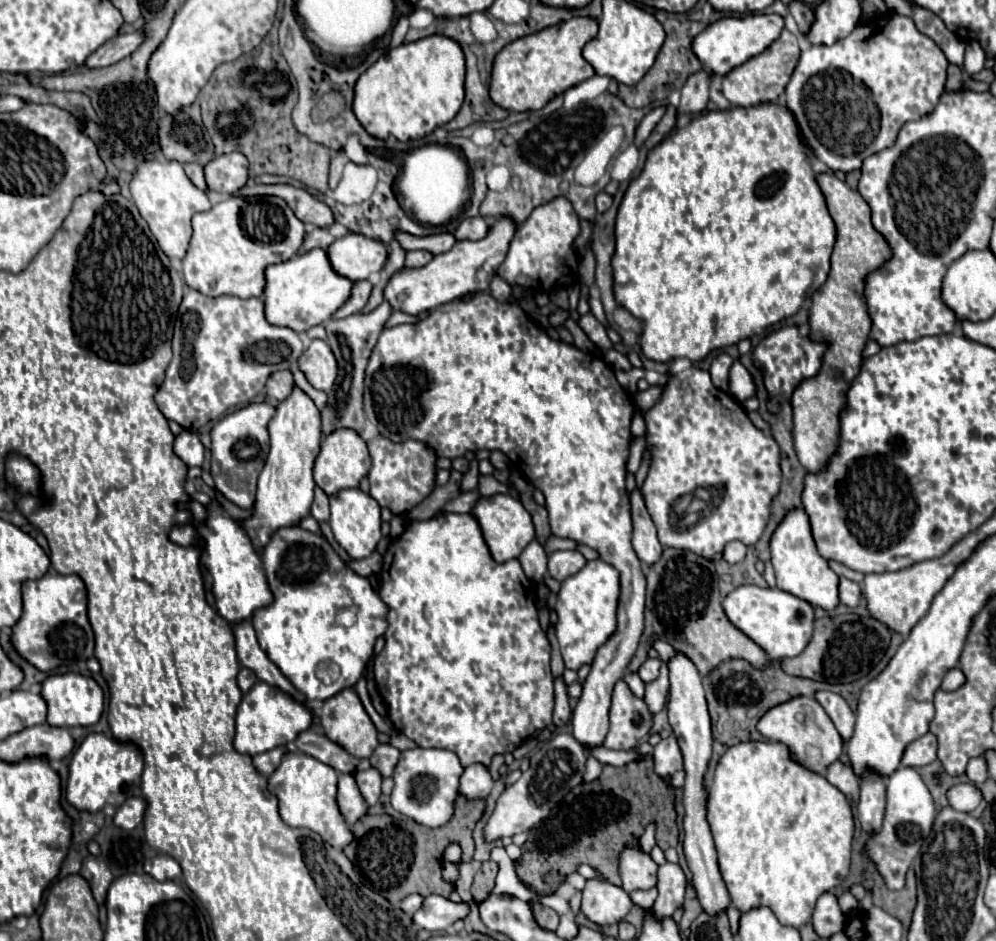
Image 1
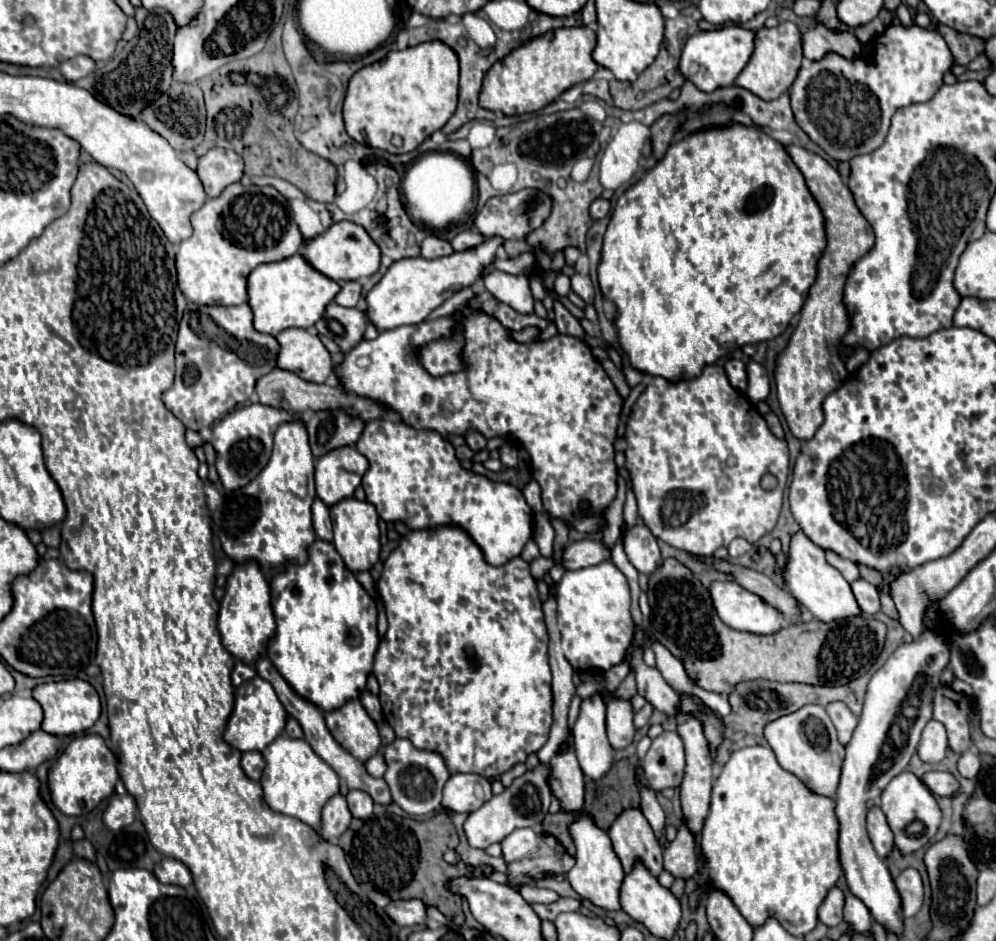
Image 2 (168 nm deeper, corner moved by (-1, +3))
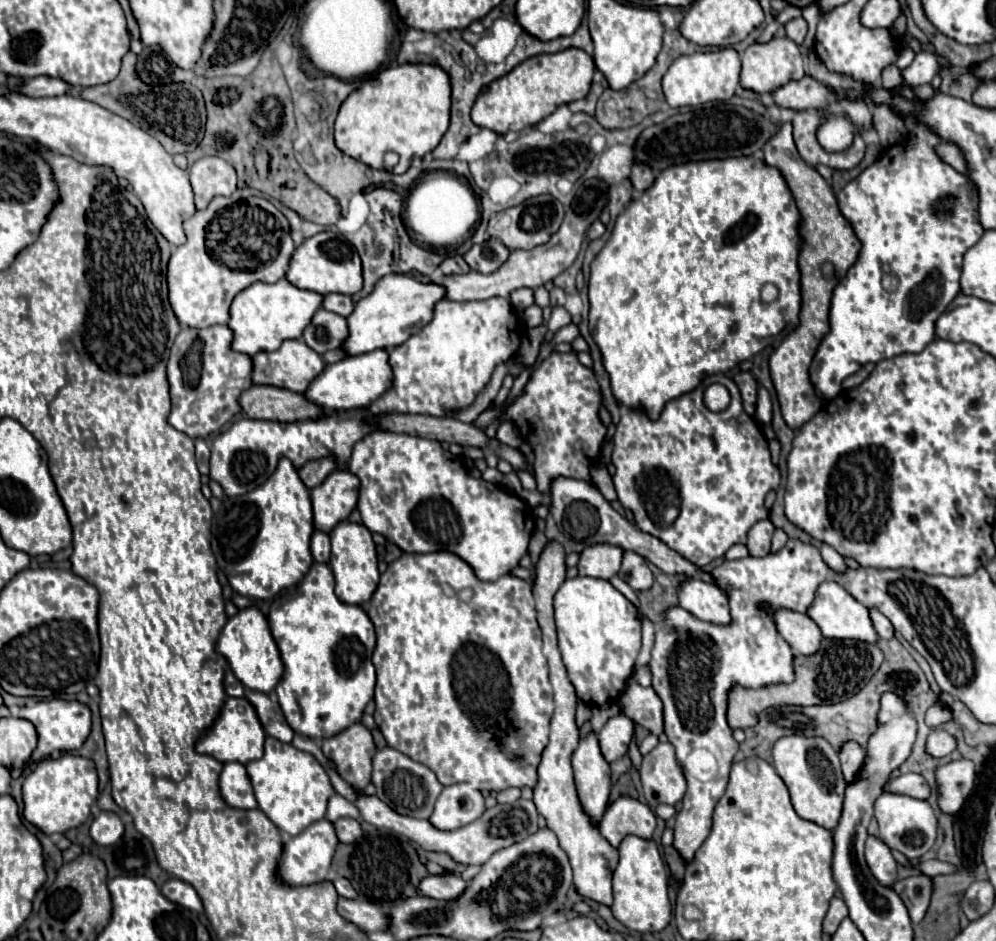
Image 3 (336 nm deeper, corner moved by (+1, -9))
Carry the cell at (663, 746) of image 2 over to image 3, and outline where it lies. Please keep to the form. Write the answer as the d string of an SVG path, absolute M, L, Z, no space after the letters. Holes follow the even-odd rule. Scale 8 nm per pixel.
M657 744L643 756L641 784L645 800L651 808L657 804L677 804L683 798L687 782L675 758L673 744Z

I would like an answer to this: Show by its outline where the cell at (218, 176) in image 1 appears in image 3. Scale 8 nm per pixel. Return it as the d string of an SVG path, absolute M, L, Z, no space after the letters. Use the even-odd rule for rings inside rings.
M219 156L199 158L191 170L189 180L195 192L195 206L203 210L215 196L231 196L237 190L235 168Z

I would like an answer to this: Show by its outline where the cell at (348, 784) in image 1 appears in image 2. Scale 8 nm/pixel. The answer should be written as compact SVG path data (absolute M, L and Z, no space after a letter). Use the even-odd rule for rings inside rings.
M337 794L323 806L321 826L315 828L315 830L317 830L321 840L335 842L347 830L351 820L353 820L353 816L351 816L351 812L347 808L347 800L341 794Z

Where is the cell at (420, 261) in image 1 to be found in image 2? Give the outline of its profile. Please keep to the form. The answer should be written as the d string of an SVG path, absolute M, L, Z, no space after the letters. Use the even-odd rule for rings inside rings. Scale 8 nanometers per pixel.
M427 236L423 240L423 246L421 246L423 258L441 258L441 256L449 256L453 252L455 252L453 246L447 240L441 240L437 236Z

